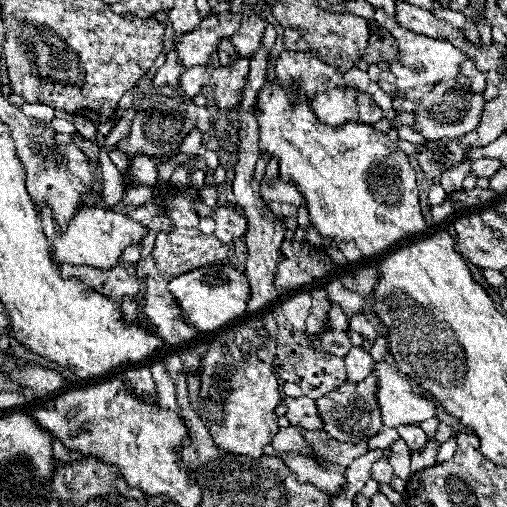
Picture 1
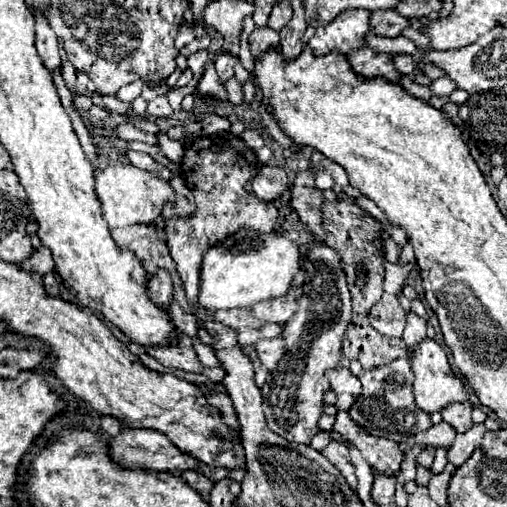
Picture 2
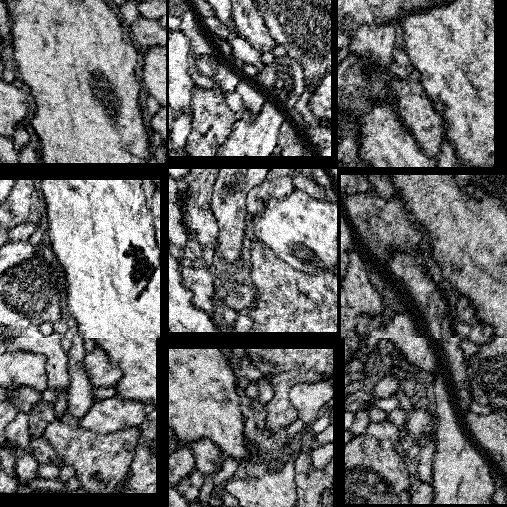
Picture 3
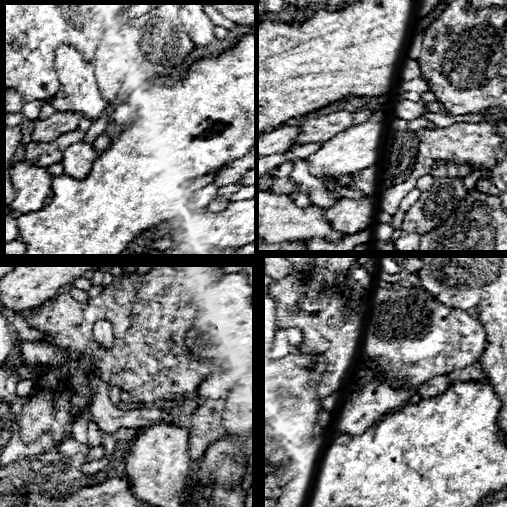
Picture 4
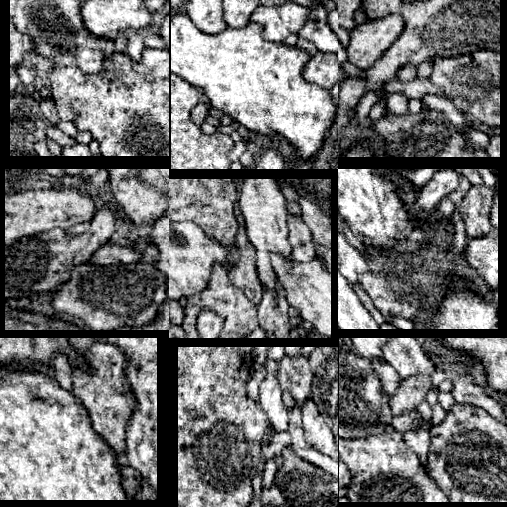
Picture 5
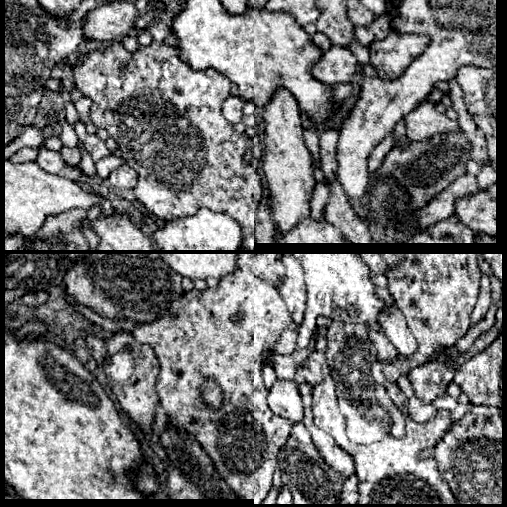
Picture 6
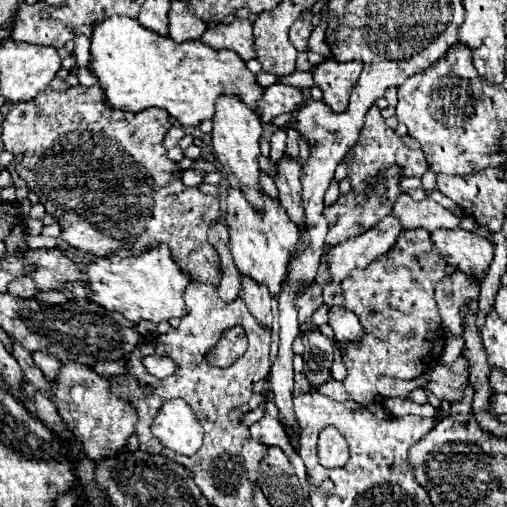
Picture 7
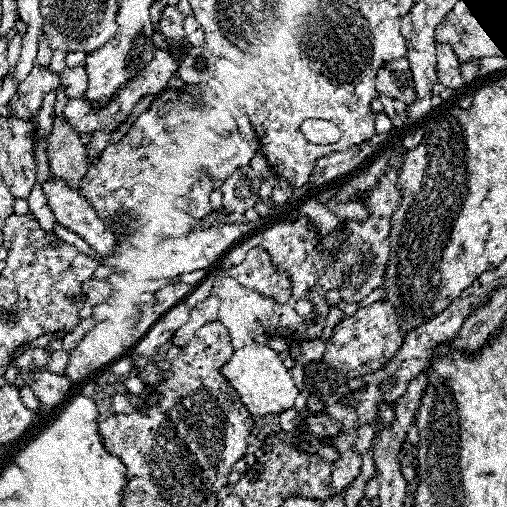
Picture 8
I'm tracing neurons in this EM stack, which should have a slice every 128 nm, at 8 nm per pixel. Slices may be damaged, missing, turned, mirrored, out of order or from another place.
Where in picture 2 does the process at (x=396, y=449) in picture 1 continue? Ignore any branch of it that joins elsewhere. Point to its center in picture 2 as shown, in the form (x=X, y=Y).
(x=440, y=436)

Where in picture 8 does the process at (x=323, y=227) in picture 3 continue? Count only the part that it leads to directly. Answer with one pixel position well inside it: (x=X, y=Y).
(x=263, y=381)

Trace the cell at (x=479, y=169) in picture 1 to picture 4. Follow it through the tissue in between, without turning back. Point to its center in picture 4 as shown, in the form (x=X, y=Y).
(x=200, y=26)

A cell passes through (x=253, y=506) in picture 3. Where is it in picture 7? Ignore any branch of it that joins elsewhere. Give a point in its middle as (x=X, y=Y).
(x=26, y=72)

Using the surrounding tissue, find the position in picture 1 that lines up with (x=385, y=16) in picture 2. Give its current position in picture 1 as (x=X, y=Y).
(x=341, y=41)

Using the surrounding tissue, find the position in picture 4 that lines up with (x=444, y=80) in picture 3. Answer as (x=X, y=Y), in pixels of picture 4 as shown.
(x=429, y=425)

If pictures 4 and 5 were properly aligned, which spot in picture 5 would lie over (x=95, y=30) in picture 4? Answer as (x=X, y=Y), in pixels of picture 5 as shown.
(x=438, y=46)

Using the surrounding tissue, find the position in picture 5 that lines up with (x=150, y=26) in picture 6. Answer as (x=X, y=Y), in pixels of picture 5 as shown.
(x=121, y=20)

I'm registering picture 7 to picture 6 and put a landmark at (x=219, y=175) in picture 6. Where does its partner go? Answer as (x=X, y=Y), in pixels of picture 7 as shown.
(x=167, y=206)

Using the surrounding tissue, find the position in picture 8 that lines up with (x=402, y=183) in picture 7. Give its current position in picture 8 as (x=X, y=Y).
(x=45, y=226)

